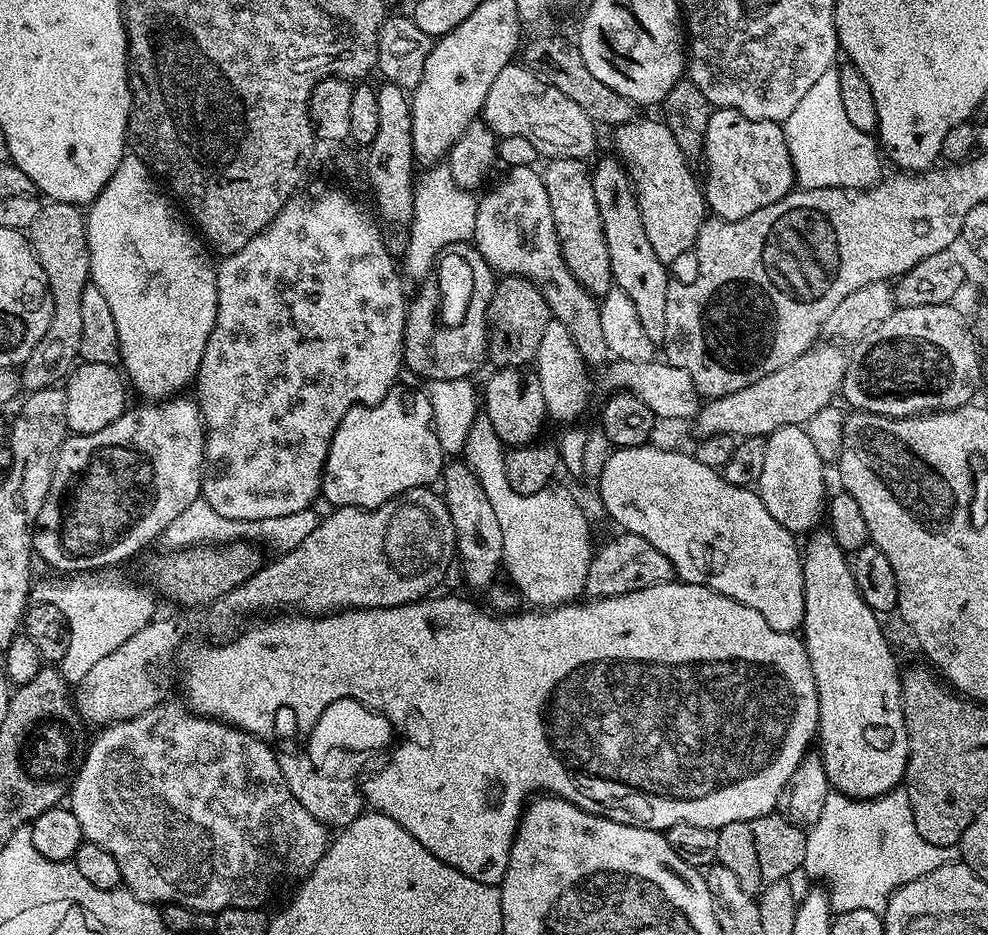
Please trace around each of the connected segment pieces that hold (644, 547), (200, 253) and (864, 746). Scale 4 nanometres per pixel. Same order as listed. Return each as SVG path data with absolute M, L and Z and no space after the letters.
M621 531L616 535L620 536L614 537L609 544L604 544L601 548L599 545L589 562L589 573L586 574L584 586L584 592L589 597L630 594L634 590L642 590L655 584L666 584L673 579L670 558L654 550L654 546L646 542L646 538L638 538L638 534L630 534L626 531Z
M125 154L121 158L116 172L110 178L110 182L106 182L106 186L98 193L86 212L90 270L92 271L90 280L91 283L98 286L98 290L102 290L103 296L106 297L106 303L110 305L110 310L114 313L114 327L118 330L118 346L120 347L119 363L122 365L123 375L131 387L132 384L136 387L136 392L140 398L148 402L159 402L181 395L187 389L184 387L187 384L189 387L195 381L198 370L202 366L202 354L206 350L206 342L214 330L216 311L218 310L217 265L214 260L212 264L211 258L208 257L209 249L206 247L205 241L194 231L193 225L183 215L180 217L176 213L177 205L175 203L172 203L173 205L168 204L168 200L170 201L169 193L162 187L161 181L148 167L148 163L134 154Z
M827 530L813 531L807 540L802 548L802 639L818 690L818 753L835 791L852 800L873 800L901 787L908 765L908 731L900 697L902 672L896 669L896 656L884 637L881 617L860 596L849 557Z

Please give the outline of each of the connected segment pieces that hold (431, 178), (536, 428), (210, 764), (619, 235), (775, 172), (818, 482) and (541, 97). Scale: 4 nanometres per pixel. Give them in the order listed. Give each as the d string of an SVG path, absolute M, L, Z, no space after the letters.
M447 163L429 167L424 177L419 177L414 191L414 214L407 229L408 249L404 252L403 271L416 280L429 279L434 265L446 246L471 241L475 234L477 197L471 191L459 188L451 178Z
M527 367L496 368L493 373L488 385L482 388L482 412L488 417L490 426L494 426L494 434L498 434L505 446L531 445L539 441L548 411L535 371Z
M165 702L146 710L146 714L138 714L138 718L118 720L97 731L100 733L93 744L91 741L87 745L84 762L72 781L70 807L74 818L78 818L78 826L82 826L82 834L87 843L102 846L102 850L107 850L117 860L118 870L122 870L123 887L147 904L177 904L190 910L213 914L227 908L264 908L267 900L287 880L303 878L316 867L329 846L329 829L322 822L318 822L314 814L310 814L310 810L306 810L306 806L302 806L302 802L294 798L294 794L290 794L290 789L286 787L286 778L282 778L277 753L272 753L267 739L251 736L249 732L243 732L232 724L198 716L191 708L180 704Z
M619 159L600 160L591 169L594 188L594 199L598 204L598 214L601 215L601 229L605 234L605 244L609 248L610 270L615 287L630 294L630 302L638 309L638 318L642 322L642 330L646 330L646 338L654 346L663 345L666 338L666 294L670 281L669 269L654 254L654 246L650 246L650 238L646 238L646 226L642 222L640 207L636 201L636 190L628 179L628 169Z
M718 108L708 115L703 160L708 167L708 177L702 180L704 203L718 220L746 218L787 196L796 184L783 127L775 120L746 118L733 108Z
M791 424L774 430L765 439L765 466L758 483L758 491L766 510L774 514L775 520L793 534L808 534L821 523L826 512L826 492L824 496L824 468L826 462L818 458L818 450L814 450L814 442L810 442L807 431L801 425Z
M520 62L507 64L502 74L494 78L494 86L490 86L490 94L486 94L482 120L497 137L520 135L526 138L544 158L584 160L596 148L598 128L586 110L582 110L578 102L570 102L562 90L547 84Z

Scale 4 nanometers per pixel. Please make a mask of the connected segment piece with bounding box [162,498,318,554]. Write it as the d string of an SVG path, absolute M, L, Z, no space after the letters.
M203 498L194 501L174 522L170 522L168 529L164 531L162 537L163 547L168 550L179 550L182 548L191 548L202 544L214 544L217 542L231 542L234 540L247 540L255 542L257 545L273 544L277 553L283 554L294 550L310 530L318 522L318 516L315 516L312 508L298 510L298 514L286 514L282 518L262 518L261 520L235 520L234 518L222 518L214 506L210 506Z

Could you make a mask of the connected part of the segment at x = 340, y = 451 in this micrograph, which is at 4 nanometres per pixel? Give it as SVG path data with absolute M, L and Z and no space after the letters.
M393 386L377 404L359 404L354 406L344 415L342 422L338 422L338 430L334 430L334 438L324 463L324 479L320 482L320 491L323 499L328 499L332 508L377 508L386 502L390 502L396 496L401 496L403 492L410 491L411 488L426 488L435 485L435 480L437 483L441 479L446 467L446 455L442 446L439 445L438 434L435 432L435 426L432 424L431 402L428 401L428 393L421 389L419 392L416 388L400 387Z

